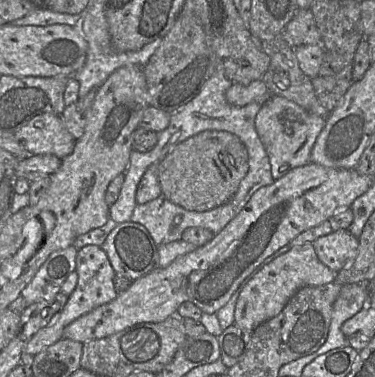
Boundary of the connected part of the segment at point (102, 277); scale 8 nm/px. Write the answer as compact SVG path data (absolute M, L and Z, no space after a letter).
M86 245L79 249L76 256L75 271L78 276L75 290L69 296L63 309L50 320L47 326L41 328L27 342L24 347L25 353L33 356L40 353L46 347L63 338L65 327L74 320L117 297L117 292L115 291L113 282L116 273L106 252L100 246Z

